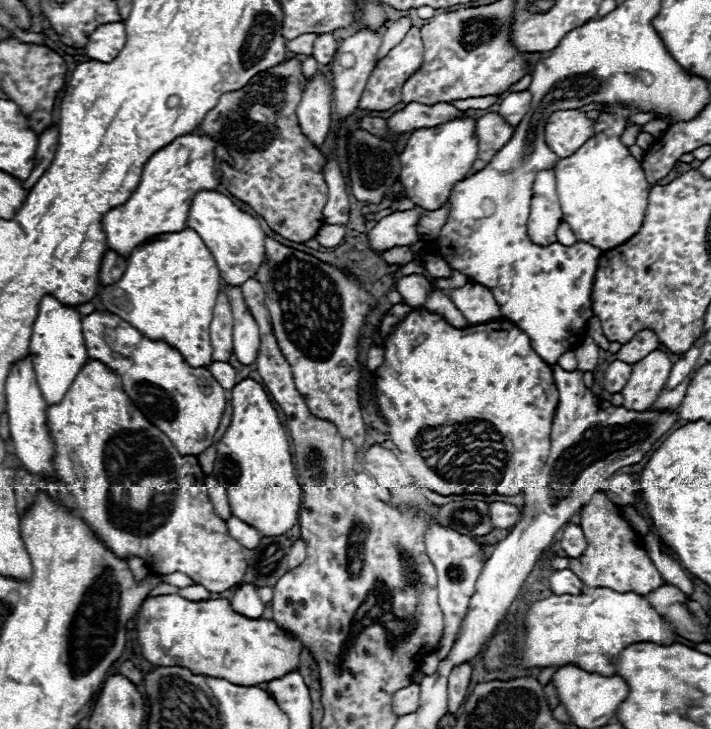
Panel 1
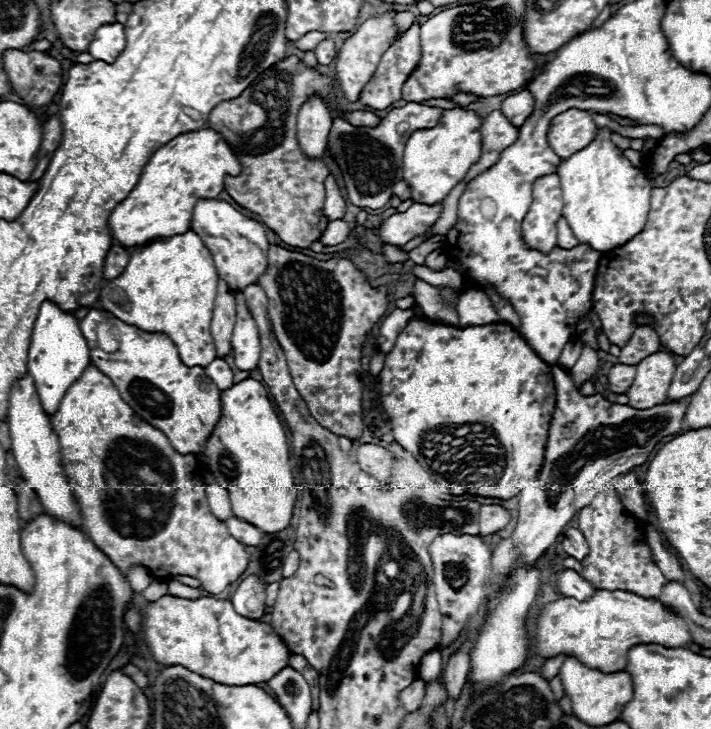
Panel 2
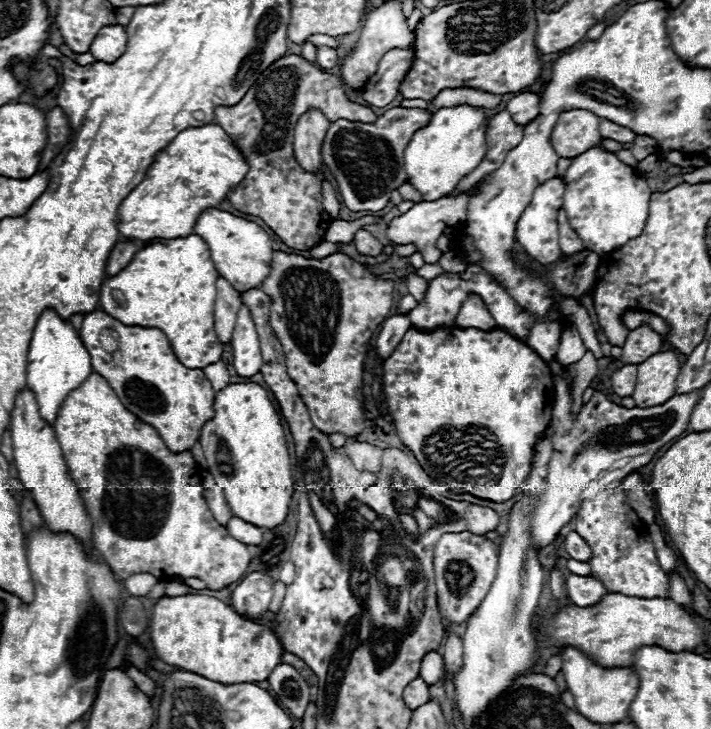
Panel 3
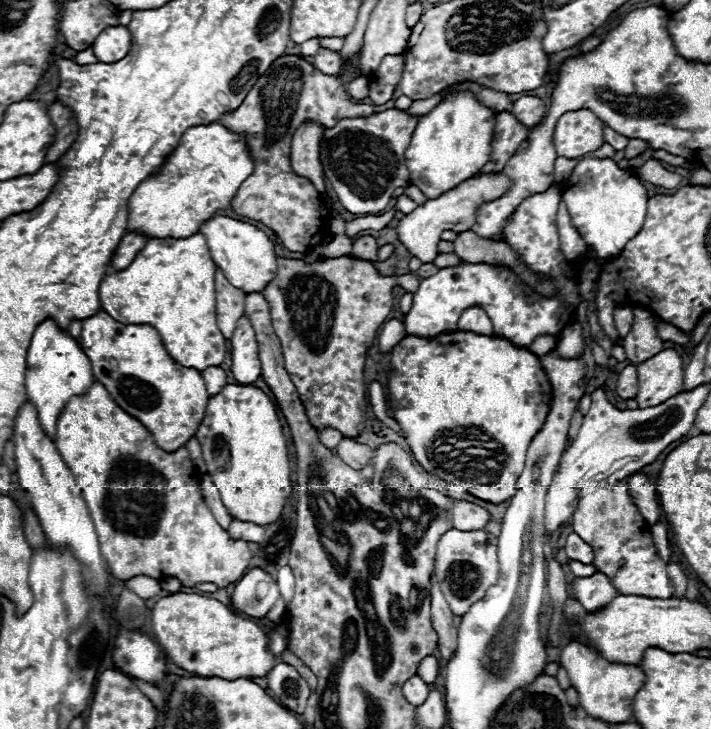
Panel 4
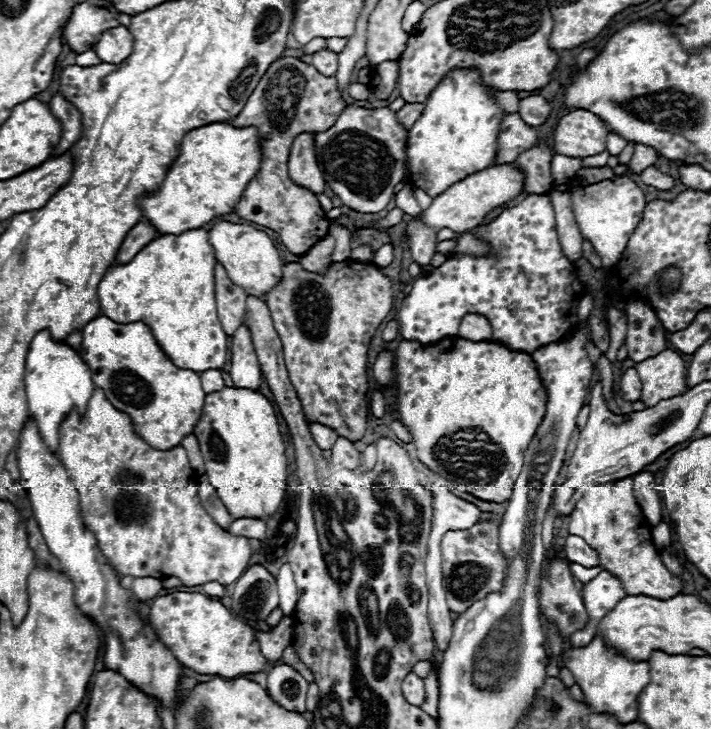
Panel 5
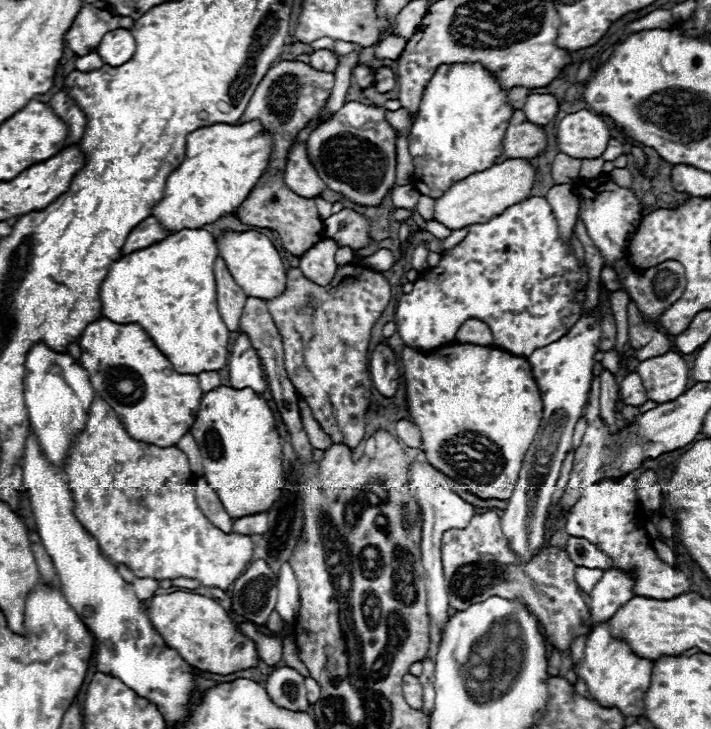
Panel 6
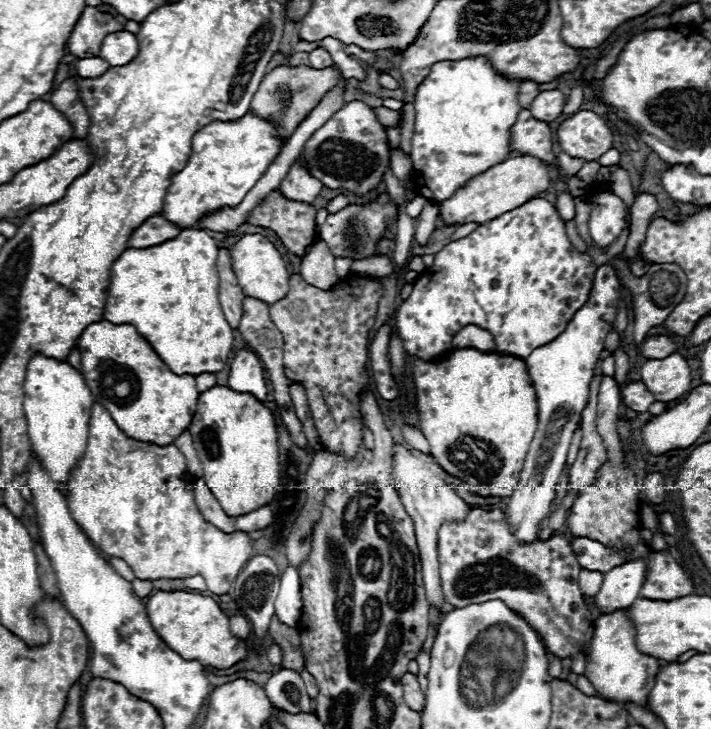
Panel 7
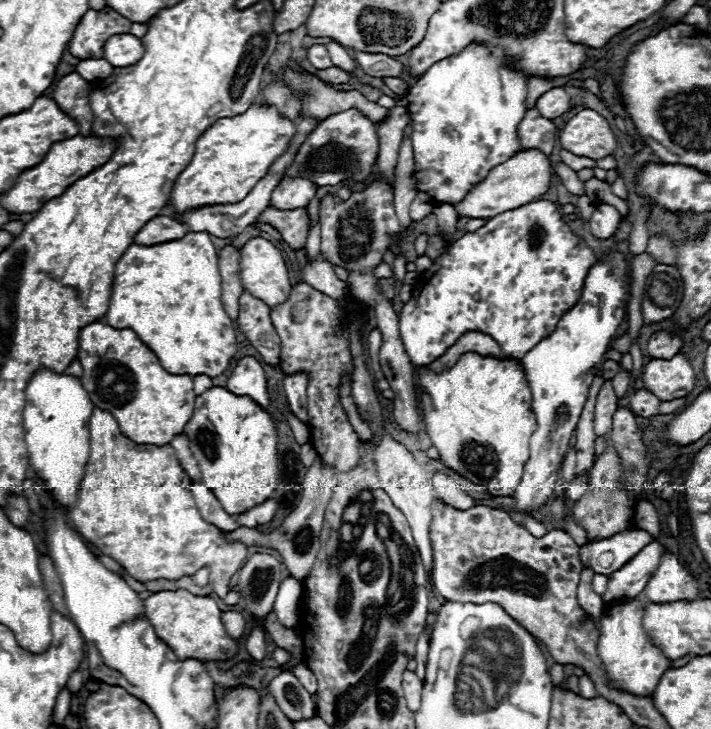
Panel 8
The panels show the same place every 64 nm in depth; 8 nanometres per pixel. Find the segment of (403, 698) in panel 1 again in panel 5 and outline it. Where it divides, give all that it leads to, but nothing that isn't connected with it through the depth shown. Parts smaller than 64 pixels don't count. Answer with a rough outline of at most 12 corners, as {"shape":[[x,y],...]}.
{"shape":[[410,672],[402,682],[408,704],[420,708],[426,696],[422,678]]}

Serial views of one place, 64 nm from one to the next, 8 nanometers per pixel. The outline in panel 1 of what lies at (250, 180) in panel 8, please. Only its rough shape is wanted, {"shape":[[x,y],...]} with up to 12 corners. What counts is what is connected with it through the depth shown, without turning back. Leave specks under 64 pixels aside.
{"shape":[[184,134],[144,164],[134,194],[102,218],[128,256],[182,232],[194,196],[234,164],[208,134]]}

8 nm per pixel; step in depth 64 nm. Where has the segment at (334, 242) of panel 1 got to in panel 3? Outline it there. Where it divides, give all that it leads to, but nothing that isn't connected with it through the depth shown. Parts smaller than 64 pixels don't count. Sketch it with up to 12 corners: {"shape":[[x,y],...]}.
{"shape":[[376,216],[354,222],[334,220],[326,232],[328,242],[350,242],[366,224],[378,224]]}

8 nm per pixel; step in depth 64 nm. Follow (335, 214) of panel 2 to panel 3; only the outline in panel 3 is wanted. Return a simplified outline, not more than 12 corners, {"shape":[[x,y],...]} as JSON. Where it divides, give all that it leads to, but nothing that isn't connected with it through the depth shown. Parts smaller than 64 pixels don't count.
{"shape":[[322,182],[324,210],[336,218],[340,202],[330,182]]}

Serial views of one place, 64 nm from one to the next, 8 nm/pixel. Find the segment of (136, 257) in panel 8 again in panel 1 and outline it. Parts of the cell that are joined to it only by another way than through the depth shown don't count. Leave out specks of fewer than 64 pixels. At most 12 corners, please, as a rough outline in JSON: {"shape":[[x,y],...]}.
{"shape":[[194,230],[136,246],[108,312],[212,362],[220,272]]}

